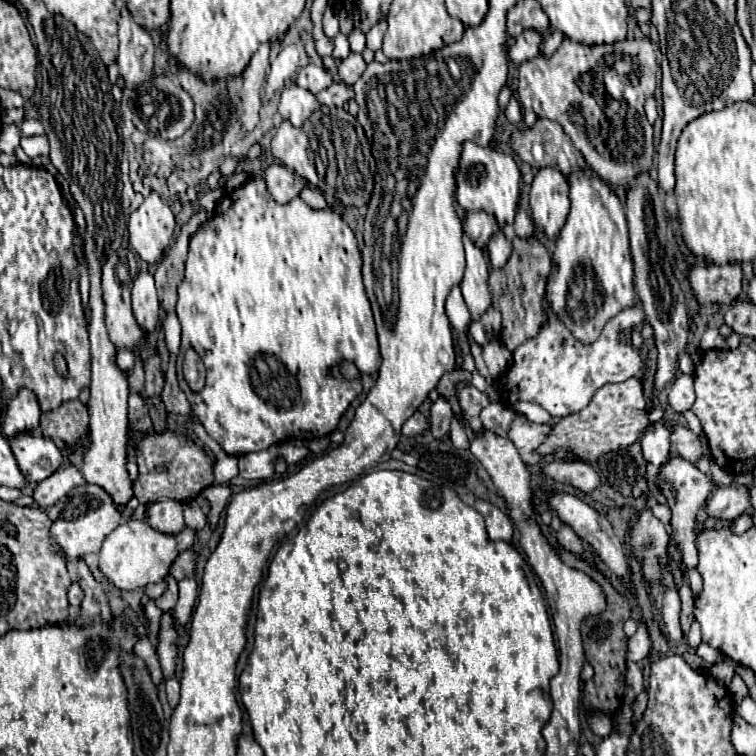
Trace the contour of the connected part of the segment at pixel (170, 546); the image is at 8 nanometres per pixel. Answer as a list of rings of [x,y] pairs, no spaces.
[[[130,519],[122,525],[118,525],[102,543],[102,549],[98,553],[98,567],[100,571],[112,579],[112,583],[118,589],[134,591],[134,589],[144,589],[148,583],[160,583],[170,571],[170,565],[174,559],[188,547],[192,547],[196,539],[196,531],[190,527],[184,527],[180,533],[170,535],[170,533],[160,533],[152,529],[146,521]]]

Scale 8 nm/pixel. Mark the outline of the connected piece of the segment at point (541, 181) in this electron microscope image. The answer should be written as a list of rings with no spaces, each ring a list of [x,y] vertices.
[[[546,167],[540,169],[538,175],[532,181],[530,189],[530,207],[532,207],[532,217],[534,221],[544,229],[544,235],[548,239],[556,239],[560,229],[564,227],[566,215],[570,211],[570,197],[568,197],[568,181],[556,167]]]

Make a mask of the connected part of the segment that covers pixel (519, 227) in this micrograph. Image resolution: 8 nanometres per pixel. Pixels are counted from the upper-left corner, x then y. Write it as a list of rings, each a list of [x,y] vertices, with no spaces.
[[[518,209],[518,213],[516,213],[514,231],[516,231],[516,235],[518,235],[520,239],[528,239],[528,237],[532,237],[532,233],[534,233],[532,221],[530,221],[530,217],[528,217],[528,213],[526,213],[524,209]]]

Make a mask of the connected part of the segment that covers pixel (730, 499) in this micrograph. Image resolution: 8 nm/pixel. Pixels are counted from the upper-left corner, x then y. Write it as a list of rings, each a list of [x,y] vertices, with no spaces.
[[[718,487],[712,497],[706,501],[706,513],[708,517],[720,517],[720,519],[736,519],[750,507],[750,497],[744,487]]]

